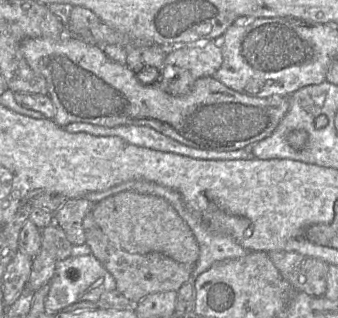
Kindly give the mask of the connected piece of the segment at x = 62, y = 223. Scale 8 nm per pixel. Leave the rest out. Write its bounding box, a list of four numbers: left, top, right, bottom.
[54,197,94,246]

